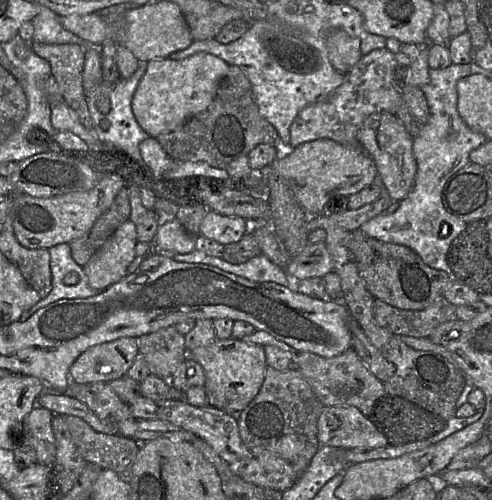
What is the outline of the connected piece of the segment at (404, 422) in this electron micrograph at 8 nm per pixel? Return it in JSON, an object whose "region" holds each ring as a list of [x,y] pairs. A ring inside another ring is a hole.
{"region":[[[386,394],[376,401],[369,420],[387,440],[387,446],[403,446],[438,435],[447,421],[398,396]]]}

